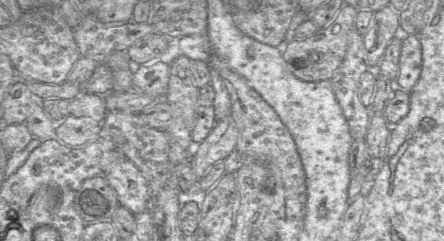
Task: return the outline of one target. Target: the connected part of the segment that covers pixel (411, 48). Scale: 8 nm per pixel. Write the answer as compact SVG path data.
M401 35L402 49L399 61L399 75L395 86L411 92L417 84L423 65L422 45L419 35Z

